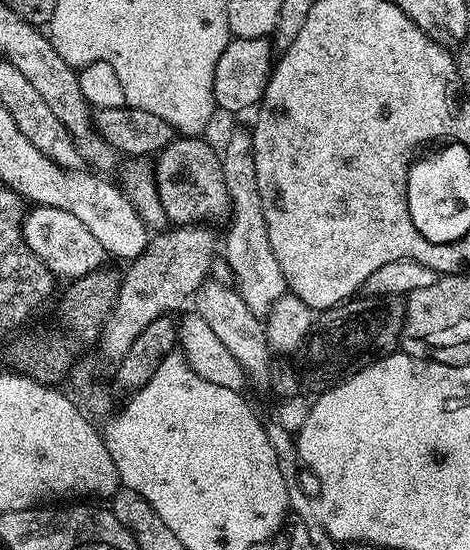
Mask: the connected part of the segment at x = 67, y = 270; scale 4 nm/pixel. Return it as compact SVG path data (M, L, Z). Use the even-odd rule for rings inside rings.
M52 206L31 207L22 222L22 238L28 250L32 250L32 254L36 254L36 258L40 258L55 277L66 276L67 281L87 276L89 272L103 267L108 260L104 246L100 246L100 242L96 242L96 237L88 231L88 226L84 226L80 218L68 214L68 210Z

